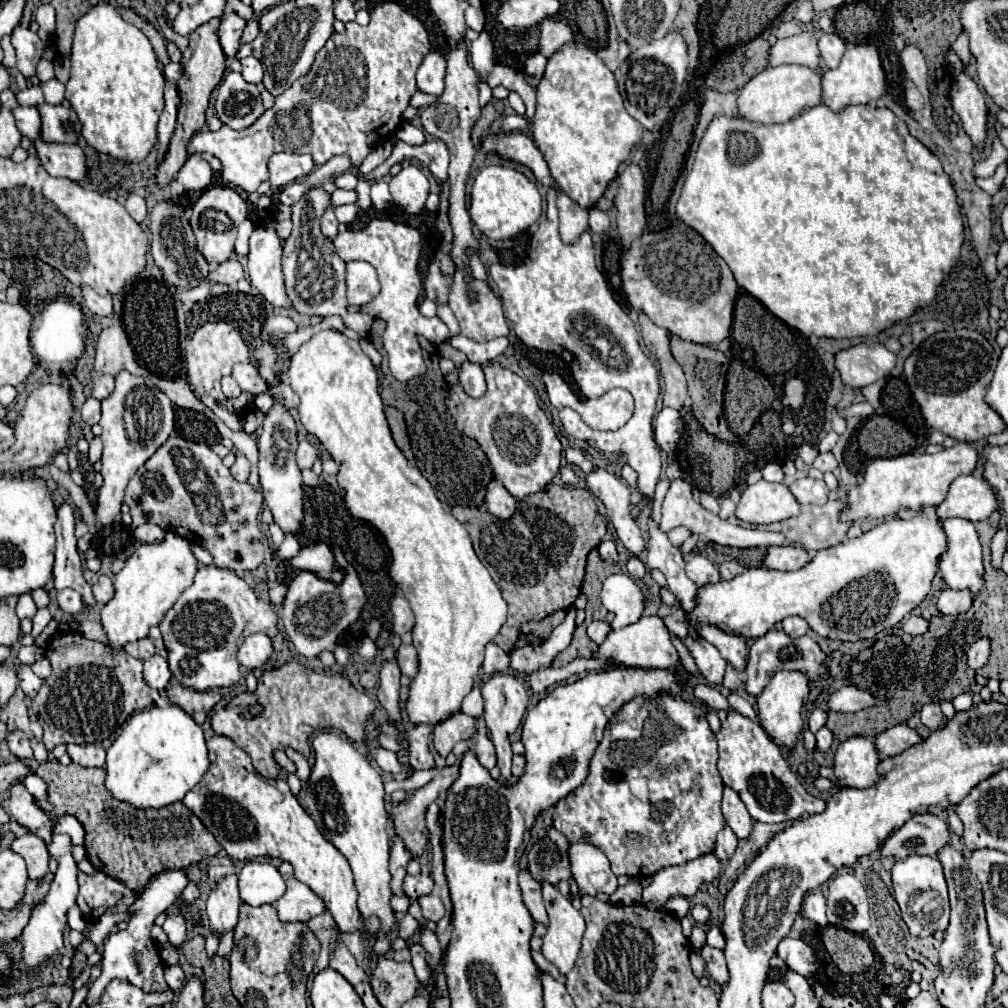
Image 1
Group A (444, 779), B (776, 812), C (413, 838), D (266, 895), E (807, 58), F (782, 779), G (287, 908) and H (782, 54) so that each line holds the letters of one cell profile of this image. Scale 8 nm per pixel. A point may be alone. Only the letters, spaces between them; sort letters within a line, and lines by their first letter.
A C
B F
D
E H
G

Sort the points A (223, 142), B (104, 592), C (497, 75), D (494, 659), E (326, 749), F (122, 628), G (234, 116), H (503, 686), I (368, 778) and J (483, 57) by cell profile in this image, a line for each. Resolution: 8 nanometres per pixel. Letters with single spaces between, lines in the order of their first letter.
A
B
C
D
E I
F
G
H
J

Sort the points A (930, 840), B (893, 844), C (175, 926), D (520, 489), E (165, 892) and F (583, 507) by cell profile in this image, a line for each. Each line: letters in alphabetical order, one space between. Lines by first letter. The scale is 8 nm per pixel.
A B
C
D
E
F

